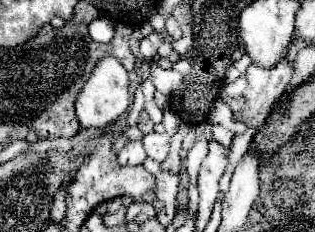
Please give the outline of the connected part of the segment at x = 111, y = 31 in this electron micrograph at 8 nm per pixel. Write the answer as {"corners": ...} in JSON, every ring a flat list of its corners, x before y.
{"corners":[[96,18,88,24,88,34,94,42,108,43,115,34,115,25,108,18]]}

